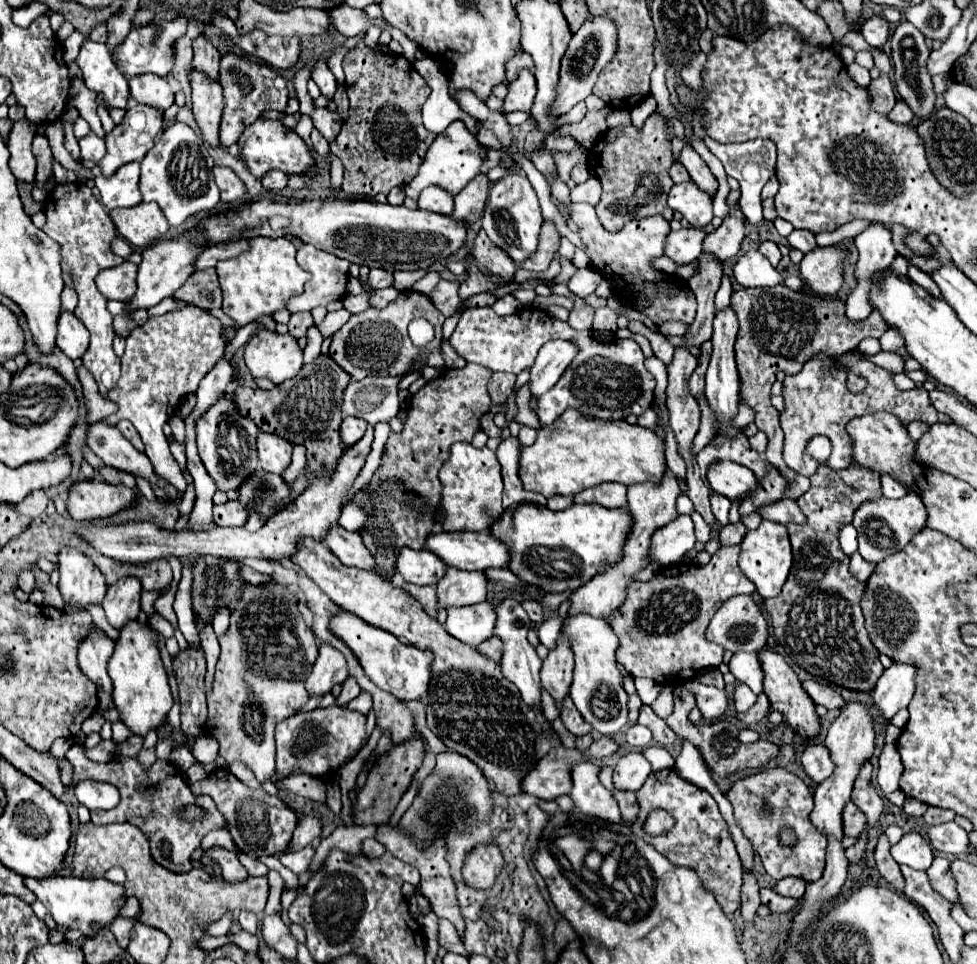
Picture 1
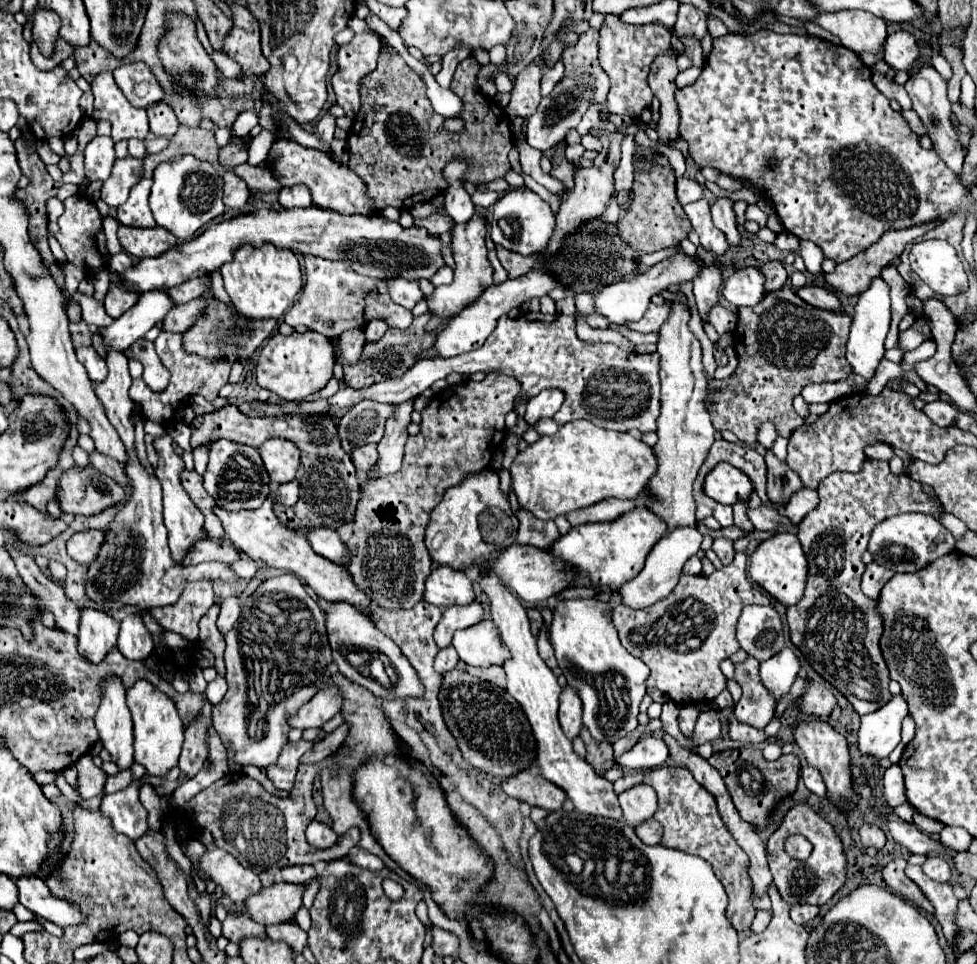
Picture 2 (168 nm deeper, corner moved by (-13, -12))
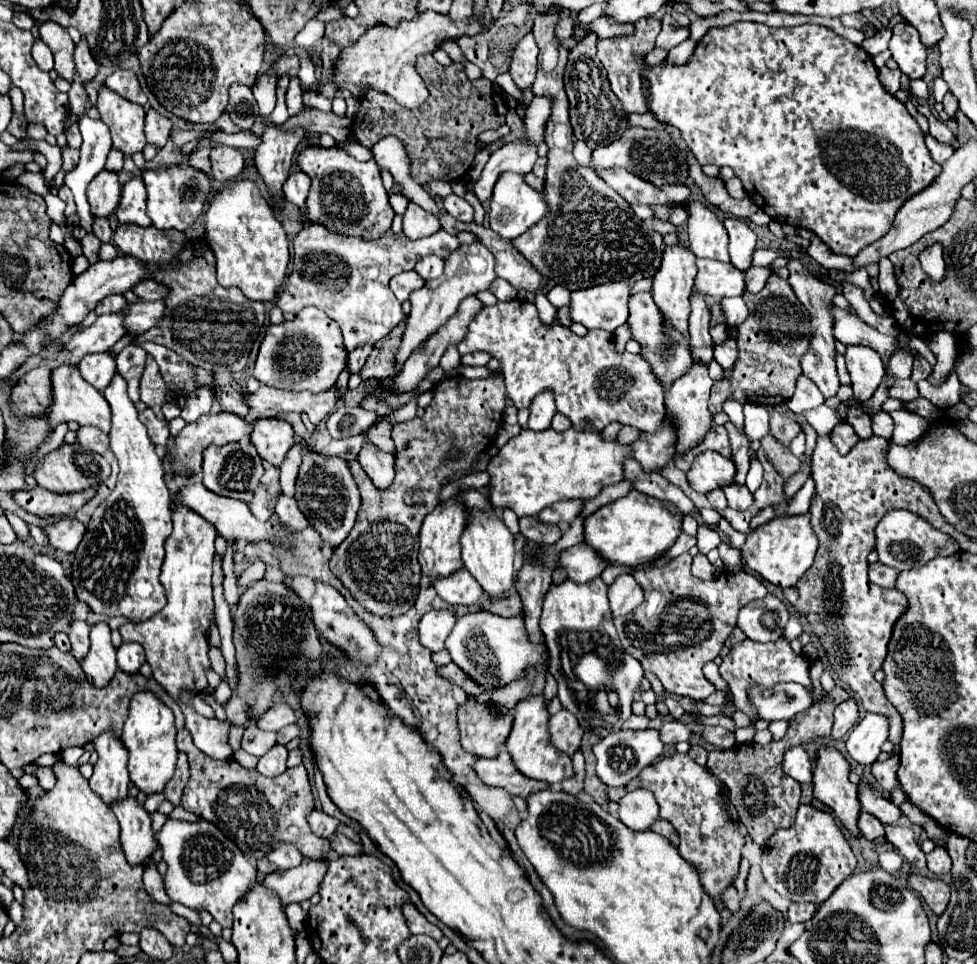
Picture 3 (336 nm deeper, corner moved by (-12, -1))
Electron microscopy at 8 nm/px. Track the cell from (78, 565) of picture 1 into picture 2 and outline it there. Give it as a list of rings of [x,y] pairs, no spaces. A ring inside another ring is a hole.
[[[80,609],[80,633],[78,651],[84,659],[100,663],[104,655],[116,645],[120,623],[106,611]]]

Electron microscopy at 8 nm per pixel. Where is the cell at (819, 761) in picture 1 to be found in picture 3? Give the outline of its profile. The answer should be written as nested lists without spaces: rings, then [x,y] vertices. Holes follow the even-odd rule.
[[[795,746],[795,748],[787,748],[785,756],[785,774],[791,776],[797,782],[811,782],[813,780],[813,764],[811,758],[807,754],[807,750],[803,746]]]

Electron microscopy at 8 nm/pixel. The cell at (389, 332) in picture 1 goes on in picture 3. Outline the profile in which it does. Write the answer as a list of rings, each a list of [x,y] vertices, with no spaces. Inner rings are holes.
[[[401,322],[399,326],[395,326],[389,332],[387,338],[379,340],[373,346],[373,350],[371,350],[371,354],[369,354],[363,370],[359,372],[359,376],[363,380],[381,380],[381,378],[387,378],[387,374],[393,370],[391,366],[395,362],[395,352],[397,352],[397,348],[401,344],[403,330],[405,330],[405,322]]]

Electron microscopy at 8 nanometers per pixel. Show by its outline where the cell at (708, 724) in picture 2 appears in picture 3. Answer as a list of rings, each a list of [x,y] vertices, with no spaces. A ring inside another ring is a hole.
[[[671,720],[671,722],[665,722],[665,724],[659,728],[659,736],[661,736],[661,740],[669,746],[669,744],[677,744],[677,742],[689,740],[689,738],[691,738],[691,732],[689,732],[689,728],[687,728],[683,722]]]

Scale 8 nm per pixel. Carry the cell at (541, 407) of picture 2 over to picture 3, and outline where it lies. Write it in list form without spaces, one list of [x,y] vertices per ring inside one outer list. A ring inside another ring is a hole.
[[[543,392],[539,394],[533,404],[531,404],[531,416],[529,416],[529,428],[535,432],[541,432],[545,428],[551,426],[551,420],[555,416],[555,400],[553,400],[553,392]]]

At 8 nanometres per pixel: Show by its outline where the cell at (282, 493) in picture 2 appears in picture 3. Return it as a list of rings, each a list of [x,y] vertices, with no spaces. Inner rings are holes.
[[[271,466],[271,468],[265,470],[257,492],[253,492],[253,500],[249,502],[249,508],[253,510],[253,516],[257,516],[257,520],[265,522],[265,520],[269,520],[273,516],[279,490],[281,490],[279,470],[275,466]]]

